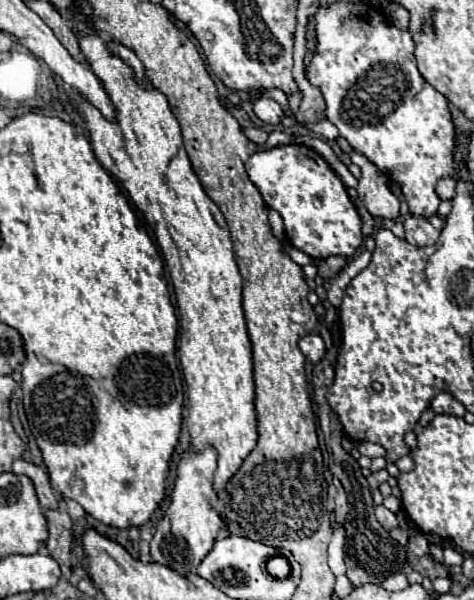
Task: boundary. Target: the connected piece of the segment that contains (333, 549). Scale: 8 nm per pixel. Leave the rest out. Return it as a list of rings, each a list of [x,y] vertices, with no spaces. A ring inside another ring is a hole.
[[[333,523],[332,529],[332,540],[328,544],[328,566],[336,576],[340,576],[346,572],[346,564],[344,564],[345,529],[337,523]]]

